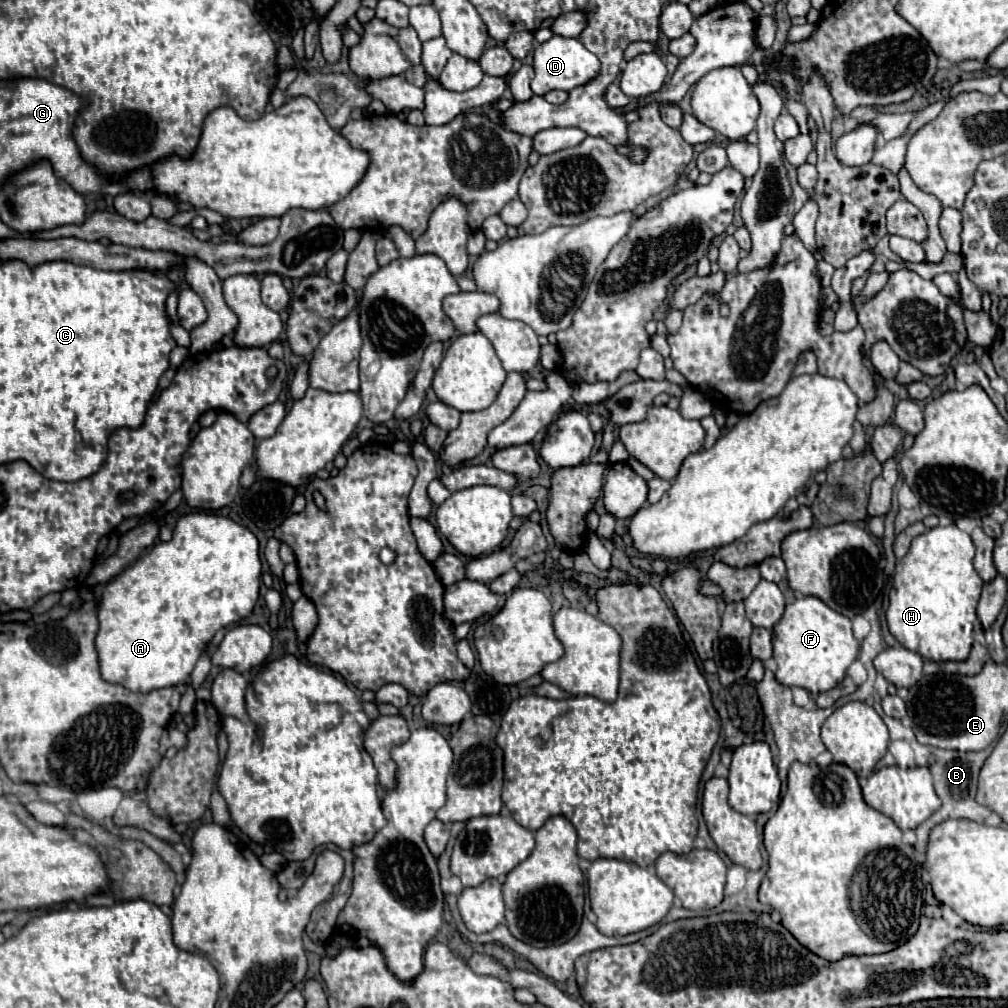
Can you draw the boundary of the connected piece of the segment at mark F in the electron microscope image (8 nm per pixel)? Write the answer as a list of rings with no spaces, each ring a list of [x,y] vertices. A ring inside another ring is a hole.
[[[799,597],[785,607],[783,617],[773,627],[773,659],[777,663],[775,677],[781,685],[803,687],[813,695],[835,689],[849,665],[857,659],[859,641],[853,637],[851,621],[829,609],[817,597]]]

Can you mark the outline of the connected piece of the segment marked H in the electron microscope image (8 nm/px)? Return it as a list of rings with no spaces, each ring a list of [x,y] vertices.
[[[955,525],[933,527],[923,535],[915,537],[909,553],[897,561],[893,587],[889,593],[889,609],[887,609],[887,625],[891,635],[909,651],[919,653],[925,661],[963,661],[967,659],[973,643],[975,631],[979,629],[977,619],[977,601],[981,595],[983,581],[973,567],[975,547],[971,537],[957,529]]]

